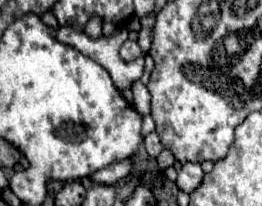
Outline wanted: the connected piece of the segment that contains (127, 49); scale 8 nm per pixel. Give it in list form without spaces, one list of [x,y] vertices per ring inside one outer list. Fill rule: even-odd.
[[[126,41],[126,43],[120,47],[120,59],[126,61],[126,63],[134,61],[134,59],[140,57],[140,55],[142,55],[142,51],[140,51],[140,47],[138,47],[136,41]]]

